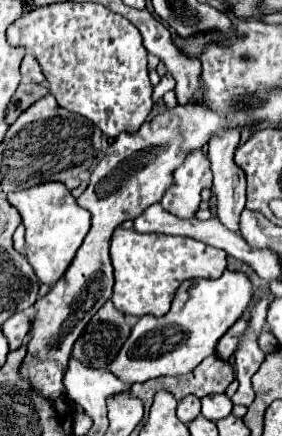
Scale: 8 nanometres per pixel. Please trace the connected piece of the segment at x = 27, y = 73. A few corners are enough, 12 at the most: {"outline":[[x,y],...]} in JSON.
{"outline":[[29,54],[21,62],[23,80],[41,84],[41,74],[37,60]]}

